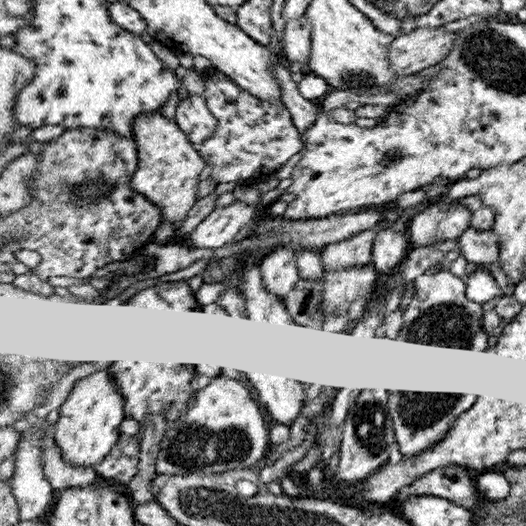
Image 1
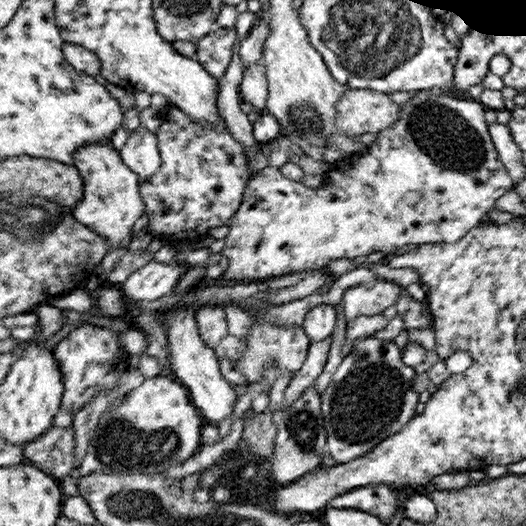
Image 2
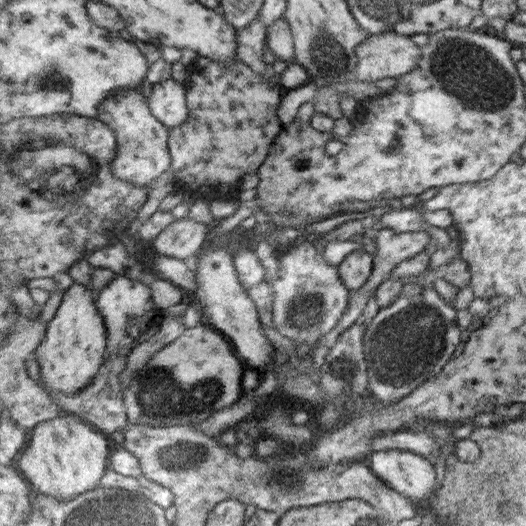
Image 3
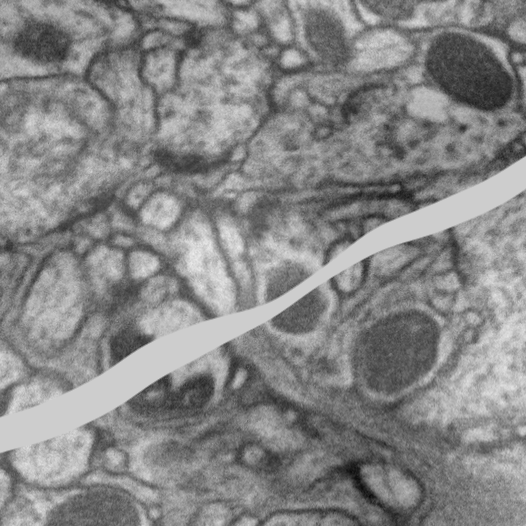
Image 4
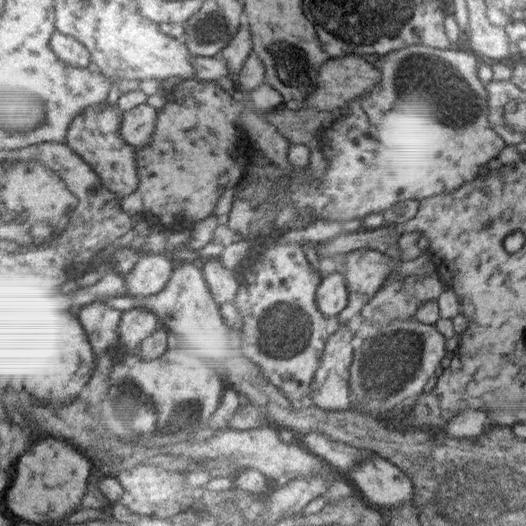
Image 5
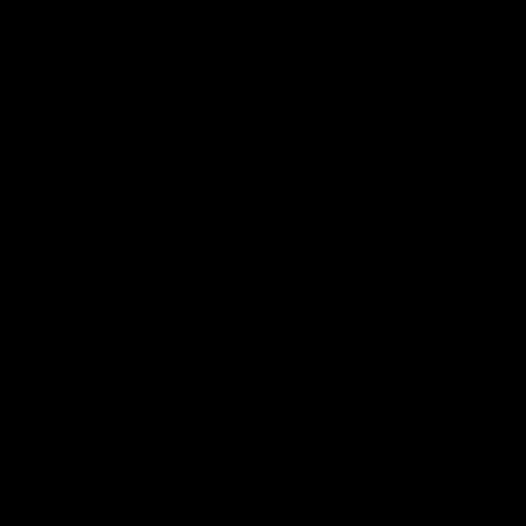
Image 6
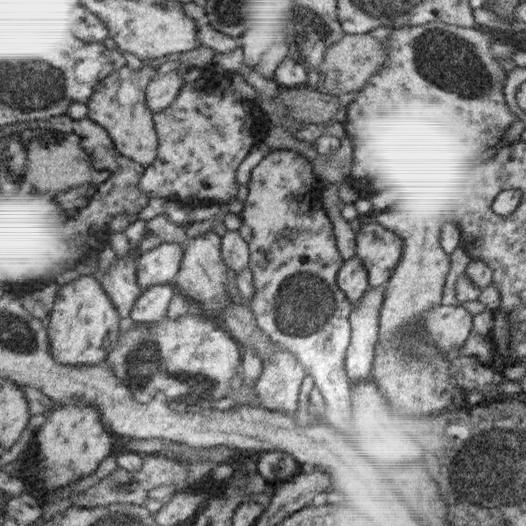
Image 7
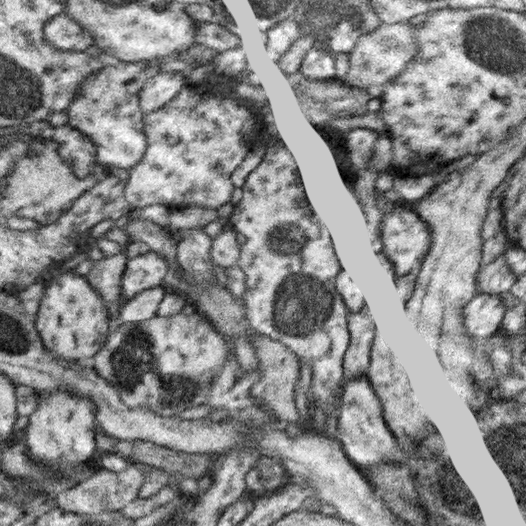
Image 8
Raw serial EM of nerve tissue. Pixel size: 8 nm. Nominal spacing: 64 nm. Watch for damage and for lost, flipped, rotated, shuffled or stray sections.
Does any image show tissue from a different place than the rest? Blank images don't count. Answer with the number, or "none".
none

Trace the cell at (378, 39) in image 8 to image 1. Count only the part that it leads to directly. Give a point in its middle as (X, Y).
(413, 53)

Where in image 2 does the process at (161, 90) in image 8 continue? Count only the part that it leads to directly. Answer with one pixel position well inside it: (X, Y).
(142, 152)

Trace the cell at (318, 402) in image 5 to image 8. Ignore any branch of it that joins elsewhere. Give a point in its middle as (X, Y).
(362, 326)

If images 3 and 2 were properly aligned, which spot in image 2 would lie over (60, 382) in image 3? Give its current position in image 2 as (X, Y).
(20, 423)

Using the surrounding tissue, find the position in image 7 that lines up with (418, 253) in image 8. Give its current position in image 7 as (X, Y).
(389, 263)

